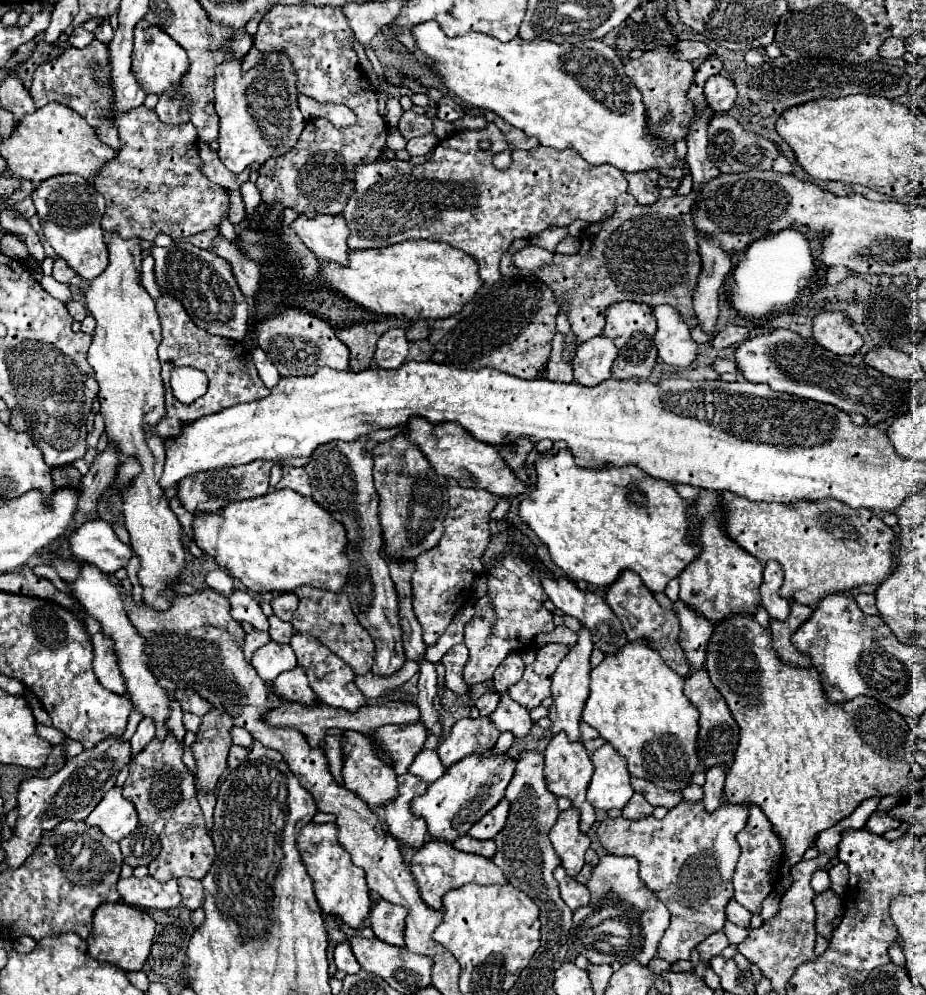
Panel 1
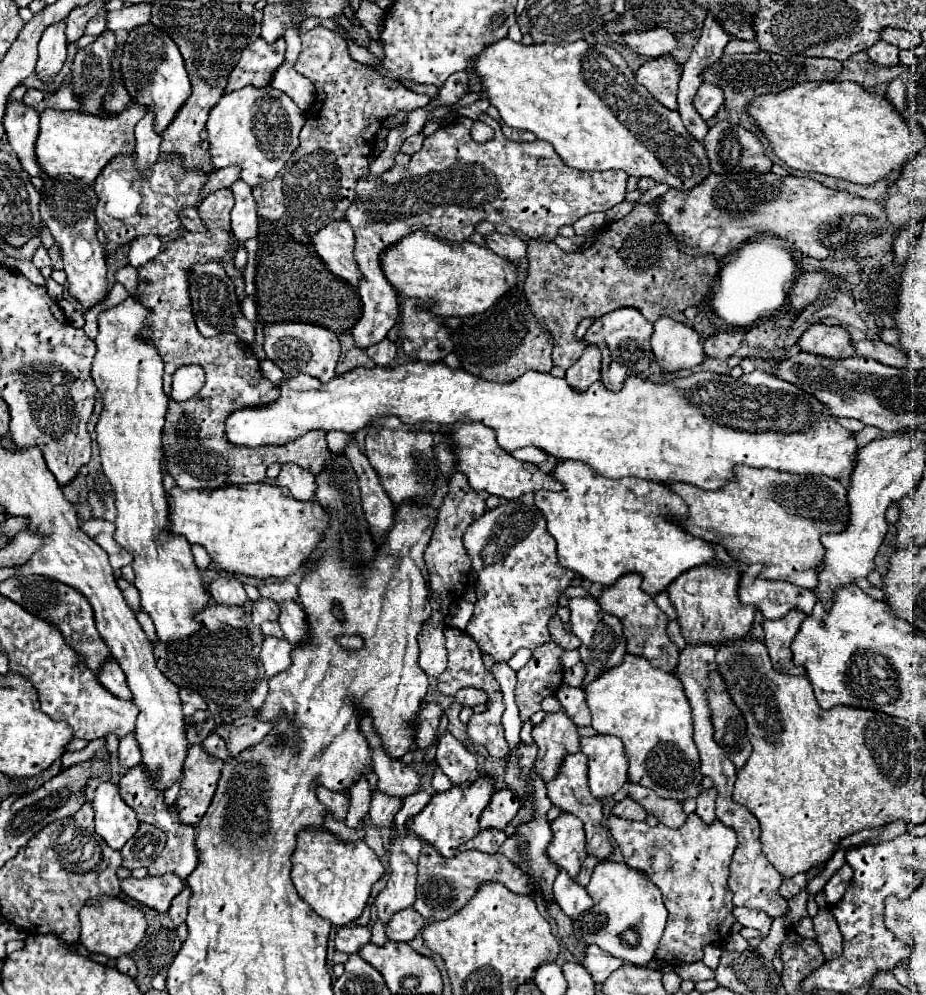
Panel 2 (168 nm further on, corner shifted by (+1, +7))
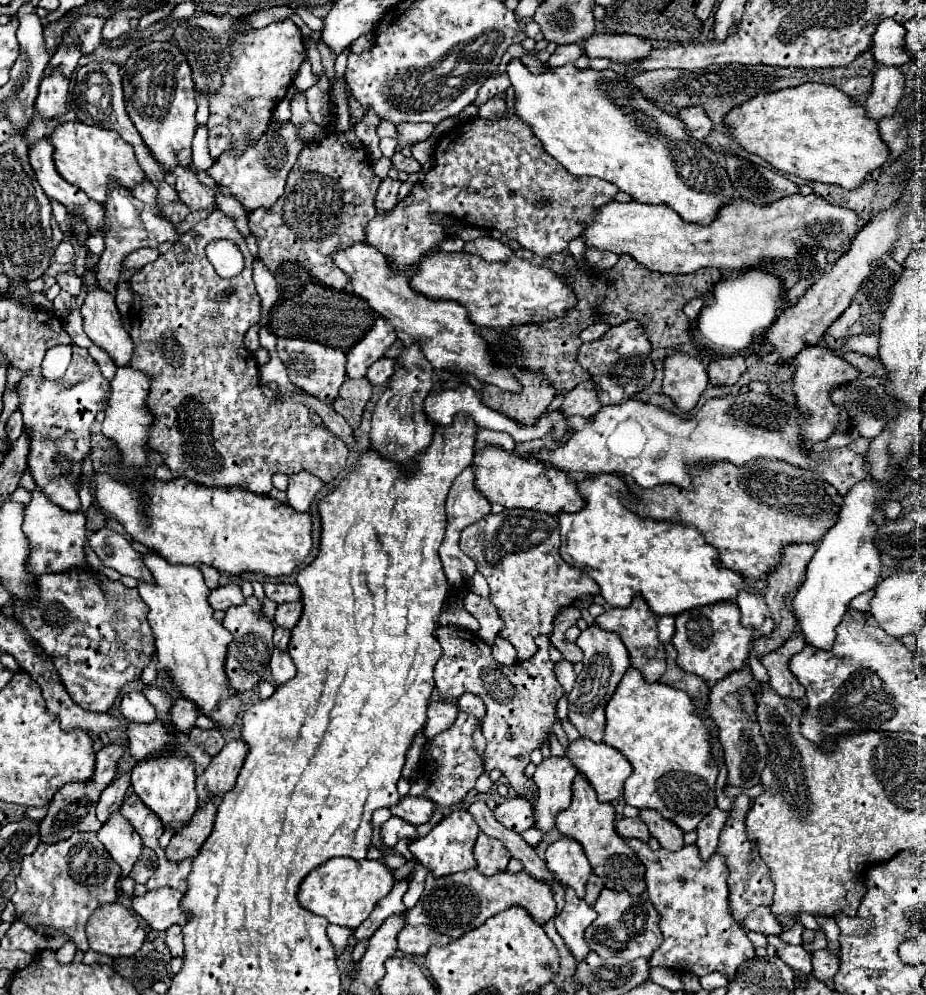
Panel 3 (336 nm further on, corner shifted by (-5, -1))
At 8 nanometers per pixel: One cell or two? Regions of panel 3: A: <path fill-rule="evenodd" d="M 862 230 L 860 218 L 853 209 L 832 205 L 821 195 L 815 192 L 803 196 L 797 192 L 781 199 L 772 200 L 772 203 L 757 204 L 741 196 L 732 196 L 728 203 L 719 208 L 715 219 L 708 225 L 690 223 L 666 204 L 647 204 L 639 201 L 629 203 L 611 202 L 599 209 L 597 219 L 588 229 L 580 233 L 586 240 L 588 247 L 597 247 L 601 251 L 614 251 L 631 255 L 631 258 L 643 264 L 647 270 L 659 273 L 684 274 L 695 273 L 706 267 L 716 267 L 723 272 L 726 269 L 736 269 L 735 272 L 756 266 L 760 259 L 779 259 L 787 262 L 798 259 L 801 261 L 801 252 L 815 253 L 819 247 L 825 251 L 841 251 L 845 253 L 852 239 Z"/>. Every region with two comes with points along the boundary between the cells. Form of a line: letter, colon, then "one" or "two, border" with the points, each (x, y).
A: one

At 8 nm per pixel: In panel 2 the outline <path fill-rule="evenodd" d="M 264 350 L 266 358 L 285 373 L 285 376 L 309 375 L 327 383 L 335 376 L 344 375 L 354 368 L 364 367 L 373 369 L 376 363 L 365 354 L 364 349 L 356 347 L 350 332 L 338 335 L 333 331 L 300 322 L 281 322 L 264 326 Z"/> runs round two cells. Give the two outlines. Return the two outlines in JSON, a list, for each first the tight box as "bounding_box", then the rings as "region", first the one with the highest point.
[{"bounding_box":[264,322,340,383],"region":[[[281,322],[266,324],[264,326],[264,350],[266,358],[285,373],[285,376],[309,375],[319,379],[321,383],[327,383],[335,375],[336,365],[340,358],[340,342],[333,331],[300,322]]]},{"bounding_box":[335,332,376,375],"region":[[[350,332],[338,335],[340,342],[340,358],[336,365],[335,375],[344,375],[346,372],[353,371],[354,368],[364,367],[373,369],[376,363],[365,354],[364,349],[356,347],[353,335]]]}]

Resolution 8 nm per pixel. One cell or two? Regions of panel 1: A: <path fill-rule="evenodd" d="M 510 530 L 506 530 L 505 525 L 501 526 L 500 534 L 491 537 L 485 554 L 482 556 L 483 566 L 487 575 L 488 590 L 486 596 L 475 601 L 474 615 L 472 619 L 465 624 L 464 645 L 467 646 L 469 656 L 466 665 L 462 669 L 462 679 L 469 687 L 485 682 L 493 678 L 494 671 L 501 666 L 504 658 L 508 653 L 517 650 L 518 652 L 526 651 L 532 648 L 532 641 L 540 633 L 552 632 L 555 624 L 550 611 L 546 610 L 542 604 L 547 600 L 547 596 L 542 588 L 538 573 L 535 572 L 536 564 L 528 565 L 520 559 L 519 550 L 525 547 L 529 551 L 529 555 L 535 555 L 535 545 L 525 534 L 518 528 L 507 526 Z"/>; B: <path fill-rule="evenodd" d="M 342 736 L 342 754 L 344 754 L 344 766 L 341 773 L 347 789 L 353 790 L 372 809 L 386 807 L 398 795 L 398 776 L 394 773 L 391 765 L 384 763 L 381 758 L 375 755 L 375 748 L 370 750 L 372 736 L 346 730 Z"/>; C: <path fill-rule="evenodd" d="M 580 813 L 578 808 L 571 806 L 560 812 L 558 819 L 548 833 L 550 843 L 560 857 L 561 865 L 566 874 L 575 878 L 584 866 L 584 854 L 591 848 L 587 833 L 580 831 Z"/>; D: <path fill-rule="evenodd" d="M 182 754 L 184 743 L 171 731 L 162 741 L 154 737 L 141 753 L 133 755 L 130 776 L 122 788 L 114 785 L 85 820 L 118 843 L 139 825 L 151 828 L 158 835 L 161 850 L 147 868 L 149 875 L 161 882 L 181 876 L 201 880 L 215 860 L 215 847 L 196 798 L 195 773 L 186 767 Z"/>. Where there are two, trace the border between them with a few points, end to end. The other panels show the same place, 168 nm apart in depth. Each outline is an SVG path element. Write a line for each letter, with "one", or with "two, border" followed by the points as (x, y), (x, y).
A: one
B: one
C: one
D: two, border (121, 788), (122, 794), (133, 804), (137, 812), (139, 824)

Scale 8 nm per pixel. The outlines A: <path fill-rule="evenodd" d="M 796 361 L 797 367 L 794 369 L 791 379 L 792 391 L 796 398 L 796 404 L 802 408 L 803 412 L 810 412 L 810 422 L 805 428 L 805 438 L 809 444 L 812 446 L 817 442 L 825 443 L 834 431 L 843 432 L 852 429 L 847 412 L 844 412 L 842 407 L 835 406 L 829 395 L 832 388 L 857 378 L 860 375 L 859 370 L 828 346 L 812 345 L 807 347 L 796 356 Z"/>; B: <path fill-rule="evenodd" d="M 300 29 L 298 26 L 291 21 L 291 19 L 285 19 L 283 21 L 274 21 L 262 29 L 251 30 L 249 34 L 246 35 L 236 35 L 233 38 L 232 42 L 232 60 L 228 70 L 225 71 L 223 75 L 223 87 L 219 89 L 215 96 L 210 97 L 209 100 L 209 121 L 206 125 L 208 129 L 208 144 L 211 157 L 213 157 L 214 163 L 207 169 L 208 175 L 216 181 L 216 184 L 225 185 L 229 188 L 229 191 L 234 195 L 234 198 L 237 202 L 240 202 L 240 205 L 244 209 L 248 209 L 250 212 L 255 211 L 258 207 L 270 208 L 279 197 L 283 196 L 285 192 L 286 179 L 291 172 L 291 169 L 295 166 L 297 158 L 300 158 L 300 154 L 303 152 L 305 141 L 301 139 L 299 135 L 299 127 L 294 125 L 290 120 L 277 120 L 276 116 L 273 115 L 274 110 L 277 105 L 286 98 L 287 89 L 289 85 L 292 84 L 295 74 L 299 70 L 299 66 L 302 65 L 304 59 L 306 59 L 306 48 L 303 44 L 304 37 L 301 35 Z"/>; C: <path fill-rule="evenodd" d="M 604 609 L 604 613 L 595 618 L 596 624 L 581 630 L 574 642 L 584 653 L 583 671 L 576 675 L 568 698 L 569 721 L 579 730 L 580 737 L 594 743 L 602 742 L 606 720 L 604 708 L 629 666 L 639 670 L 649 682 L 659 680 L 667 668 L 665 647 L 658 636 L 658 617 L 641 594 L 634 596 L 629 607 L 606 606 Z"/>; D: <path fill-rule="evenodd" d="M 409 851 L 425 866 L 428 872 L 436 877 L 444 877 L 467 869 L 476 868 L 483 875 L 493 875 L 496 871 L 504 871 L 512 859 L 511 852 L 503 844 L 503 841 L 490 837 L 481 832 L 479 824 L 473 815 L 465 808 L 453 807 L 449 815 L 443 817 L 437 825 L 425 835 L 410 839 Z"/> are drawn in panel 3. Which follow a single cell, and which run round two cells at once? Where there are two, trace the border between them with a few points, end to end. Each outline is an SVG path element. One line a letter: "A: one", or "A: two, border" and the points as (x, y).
A: one
B: two, border (273, 115), (253, 143), (247, 143), (241, 148), (231, 146), (214, 160)
C: two, border (596, 624), (618, 634), (629, 655), (630, 665)
D: two, border (481, 832), (475, 839), (472, 848), (476, 867)

